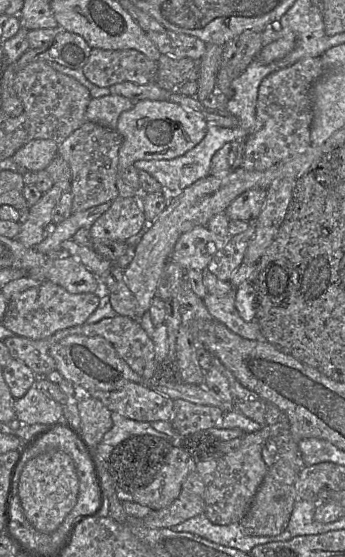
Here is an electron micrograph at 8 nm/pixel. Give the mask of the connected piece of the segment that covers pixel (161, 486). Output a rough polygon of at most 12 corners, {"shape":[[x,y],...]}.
{"shape":[[175,447],[152,483],[131,501],[162,510],[178,498],[195,470],[189,452]]}

